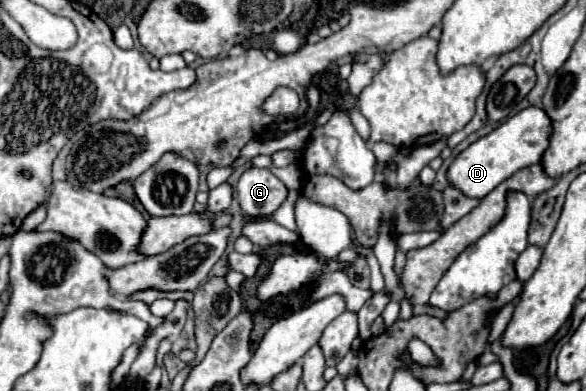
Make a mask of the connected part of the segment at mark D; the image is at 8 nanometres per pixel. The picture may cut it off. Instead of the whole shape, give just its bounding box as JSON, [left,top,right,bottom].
[447,106,549,200]

